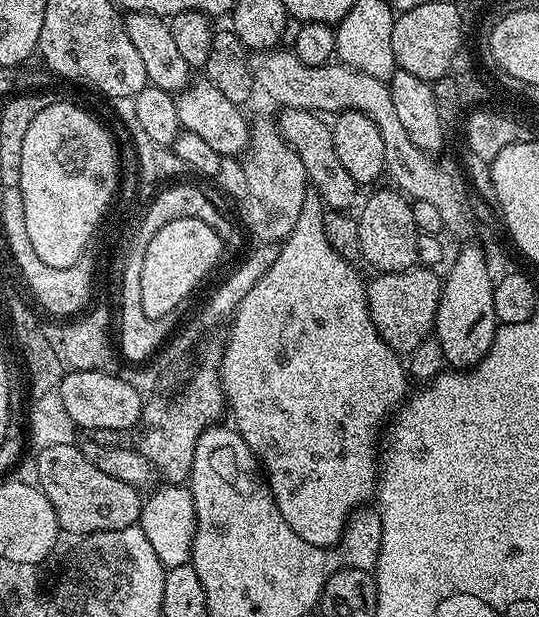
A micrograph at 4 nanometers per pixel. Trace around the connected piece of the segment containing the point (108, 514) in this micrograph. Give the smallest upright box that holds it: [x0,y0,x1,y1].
[34,444,141,535]

